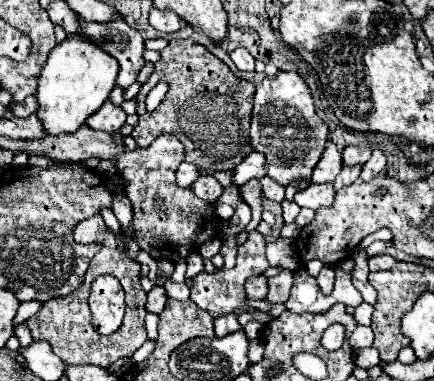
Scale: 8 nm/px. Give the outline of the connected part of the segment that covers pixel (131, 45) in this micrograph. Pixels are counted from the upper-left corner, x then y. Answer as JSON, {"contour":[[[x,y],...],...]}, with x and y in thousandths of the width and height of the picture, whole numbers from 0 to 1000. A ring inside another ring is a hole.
{"contour":[[[256,52],[247,63],[224,63],[224,58],[205,58],[191,63],[182,73],[187,89],[196,89],[200,100],[214,100],[237,131],[247,131],[256,147],[265,147],[274,157],[274,210],[270,220],[279,231],[297,231],[325,178],[334,173],[334,105],[325,100],[325,89],[302,73],[288,52]]]}

